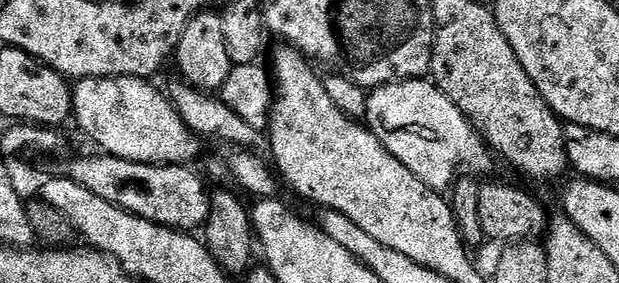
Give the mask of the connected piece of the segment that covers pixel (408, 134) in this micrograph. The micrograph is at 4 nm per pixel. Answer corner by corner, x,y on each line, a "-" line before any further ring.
431,79
397,80
394,84
383,84
368,92
367,127
382,142
382,146
406,170
410,170
426,186
437,190
451,189
460,164
465,164
467,171
481,174
494,161
493,153
480,138
472,123
442,94
442,90

